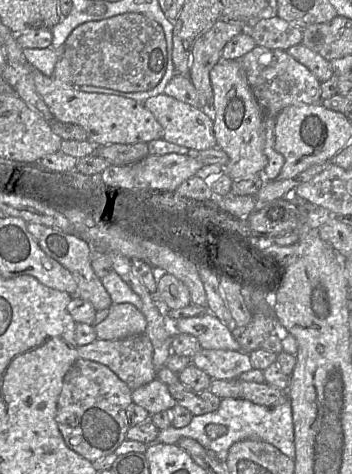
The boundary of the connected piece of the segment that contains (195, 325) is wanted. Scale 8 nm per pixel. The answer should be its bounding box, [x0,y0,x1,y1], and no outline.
[171,311,240,351]

